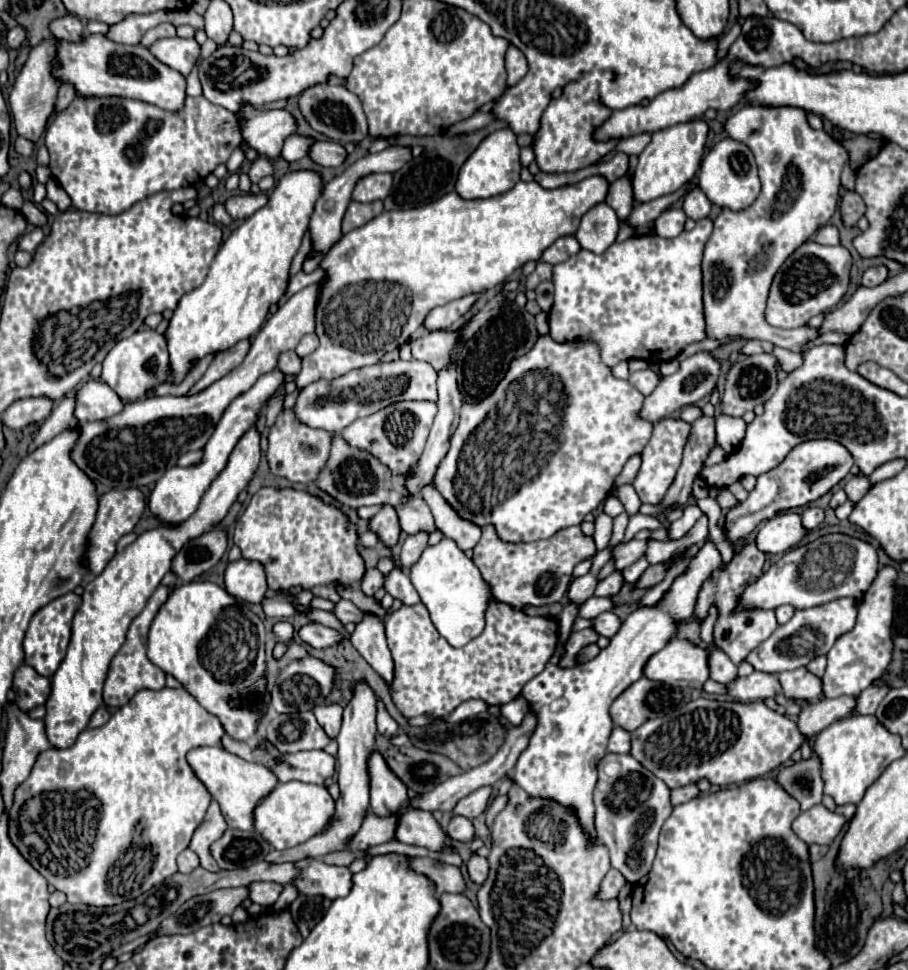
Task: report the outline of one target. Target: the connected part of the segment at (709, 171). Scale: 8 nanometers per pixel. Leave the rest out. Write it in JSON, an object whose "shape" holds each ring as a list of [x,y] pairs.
{"shape":[[[725,138],[717,142],[701,162],[699,188],[719,208],[729,208],[737,212],[737,210],[745,210],[747,206],[751,206],[761,190],[759,176],[757,176],[757,164],[755,164],[751,150],[733,138]]]}

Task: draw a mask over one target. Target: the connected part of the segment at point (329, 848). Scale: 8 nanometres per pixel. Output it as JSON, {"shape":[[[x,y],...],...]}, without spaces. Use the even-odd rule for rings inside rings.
{"shape":[[[359,680],[355,684],[351,702],[343,710],[343,726],[341,726],[341,732],[337,736],[337,744],[339,744],[337,782],[339,782],[339,788],[341,788],[341,796],[337,800],[335,820],[333,820],[333,824],[329,826],[329,830],[325,834],[317,834],[317,836],[309,838],[307,842],[303,842],[299,846],[293,846],[291,850],[271,850],[267,854],[267,858],[265,858],[269,864],[295,862],[295,860],[301,860],[301,858],[307,858],[307,856],[319,858],[319,856],[325,856],[329,852],[343,850],[347,840],[359,830],[359,826],[361,826],[361,822],[363,822],[363,818],[367,814],[367,808],[369,808],[367,758],[369,758],[369,754],[373,752],[373,746],[375,746],[375,732],[377,732],[377,728],[375,728],[375,712],[377,712],[377,708],[375,708],[375,694],[367,686],[365,680]]]}

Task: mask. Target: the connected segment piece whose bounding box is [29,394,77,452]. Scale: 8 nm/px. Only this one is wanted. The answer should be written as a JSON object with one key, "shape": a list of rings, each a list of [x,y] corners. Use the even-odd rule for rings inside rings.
{"shape":[[[67,394],[63,400],[59,400],[53,408],[53,412],[49,414],[49,418],[43,422],[43,426],[39,428],[37,438],[31,442],[29,452],[35,450],[37,446],[49,442],[53,436],[57,436],[59,432],[63,432],[65,428],[69,428],[71,424],[77,422],[75,418],[75,394]]]}

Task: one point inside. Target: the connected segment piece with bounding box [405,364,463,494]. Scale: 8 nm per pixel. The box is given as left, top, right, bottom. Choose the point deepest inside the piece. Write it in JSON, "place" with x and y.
{"place":[450,400]}

